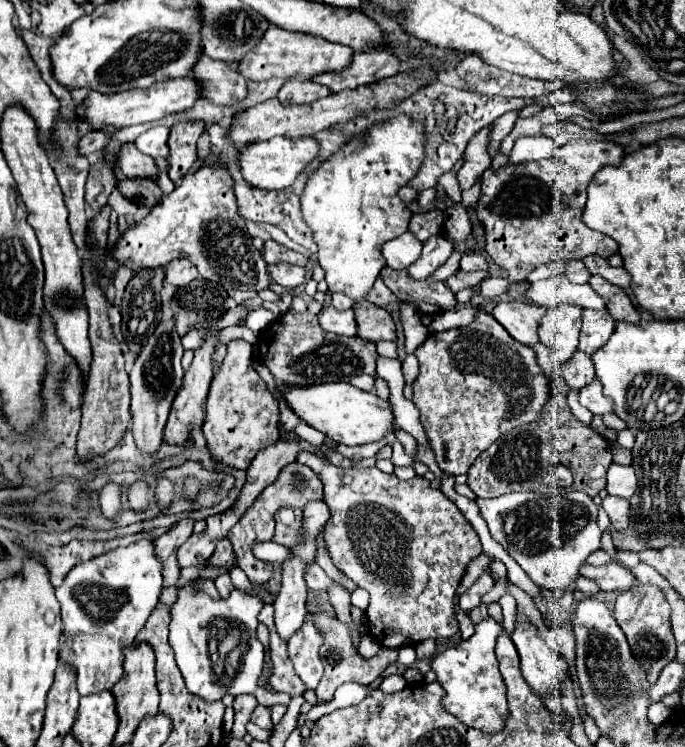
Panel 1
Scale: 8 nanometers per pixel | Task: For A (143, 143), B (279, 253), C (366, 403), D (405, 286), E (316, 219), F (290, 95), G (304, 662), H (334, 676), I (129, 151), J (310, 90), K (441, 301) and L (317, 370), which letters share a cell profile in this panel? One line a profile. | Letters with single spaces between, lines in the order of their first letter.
A
B
C
D K
E
F J
G
H
I
L

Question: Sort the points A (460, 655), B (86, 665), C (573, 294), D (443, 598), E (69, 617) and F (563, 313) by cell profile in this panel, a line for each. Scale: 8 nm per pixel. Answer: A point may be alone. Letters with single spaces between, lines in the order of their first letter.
A
B E
C
D
F

